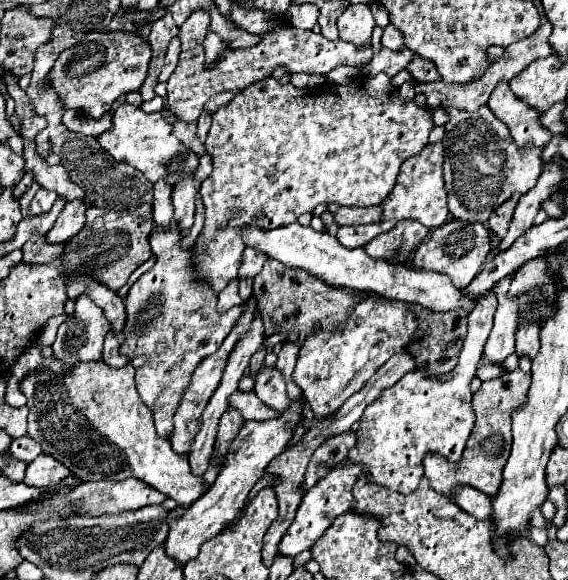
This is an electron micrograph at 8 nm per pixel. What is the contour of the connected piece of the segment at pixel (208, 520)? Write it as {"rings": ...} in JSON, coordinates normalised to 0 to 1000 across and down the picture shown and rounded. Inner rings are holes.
{"rings":[[[518,691],[511,698],[511,705],[504,712],[496,712],[493,719],[472,722],[472,726],[437,726],[423,740],[419,753],[405,767],[398,798],[387,809],[384,826],[377,829],[370,847],[363,853],[356,853],[349,864],[342,864],[331,878],[317,874],[317,878],[299,881],[299,888],[296,888],[299,919],[292,929],[296,960],[310,964],[313,971],[335,967],[338,960],[349,957],[352,940],[359,933],[366,933],[370,926],[387,919],[401,902],[408,902],[419,891],[419,884],[433,874],[433,860],[437,860],[444,836],[451,836],[451,829],[458,829],[472,798],[504,774],[528,719],[532,719],[532,695]]]}

